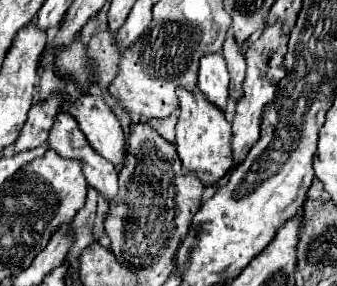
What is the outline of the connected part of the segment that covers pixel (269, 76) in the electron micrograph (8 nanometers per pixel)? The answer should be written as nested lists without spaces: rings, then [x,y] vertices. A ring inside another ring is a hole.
[[[280,23],[266,25],[258,37],[252,37],[250,47],[246,49],[246,79],[242,83],[242,97],[240,103],[236,103],[236,115],[232,121],[232,157],[234,163],[242,163],[256,139],[260,137],[260,119],[264,115],[264,107],[274,101],[276,85],[284,79],[286,67],[284,67],[284,55],[288,47],[288,35],[280,29]]]

